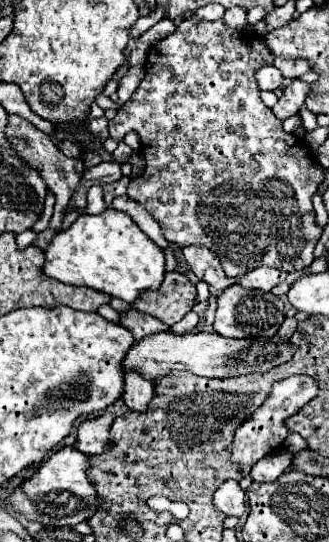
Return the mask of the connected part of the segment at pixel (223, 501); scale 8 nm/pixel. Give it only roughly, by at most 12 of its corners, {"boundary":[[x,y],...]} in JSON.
{"boundary":[[237,480],[215,490],[215,506],[227,516],[245,512],[245,492]]}

